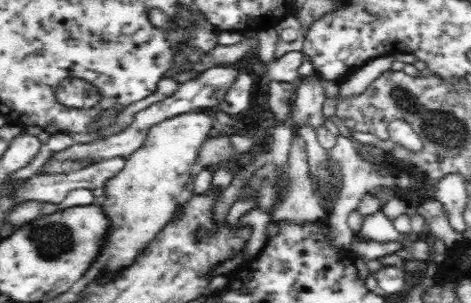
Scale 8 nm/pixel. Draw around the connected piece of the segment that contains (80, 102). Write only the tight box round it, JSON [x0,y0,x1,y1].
[56,77,99,108]

